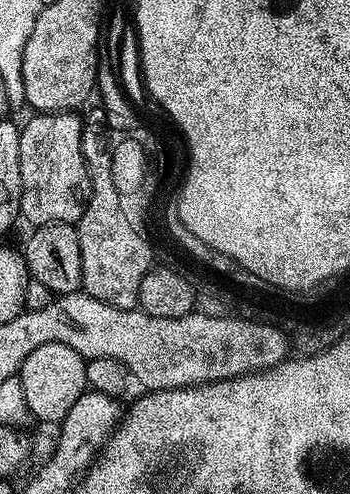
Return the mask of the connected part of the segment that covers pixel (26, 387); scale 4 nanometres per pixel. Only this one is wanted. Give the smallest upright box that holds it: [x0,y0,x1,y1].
[19,344,86,424]

